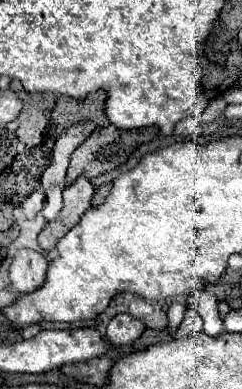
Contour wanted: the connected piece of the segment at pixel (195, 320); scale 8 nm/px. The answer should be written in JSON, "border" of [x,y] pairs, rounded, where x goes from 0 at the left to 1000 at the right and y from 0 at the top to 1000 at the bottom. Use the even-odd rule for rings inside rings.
{"border":[[[773,794],[764,820],[748,825],[740,846],[723,851],[723,866],[731,866],[731,871],[764,871],[764,866],[789,866],[798,856],[831,856],[831,851],[839,851],[831,810],[822,810],[806,794]]]}

